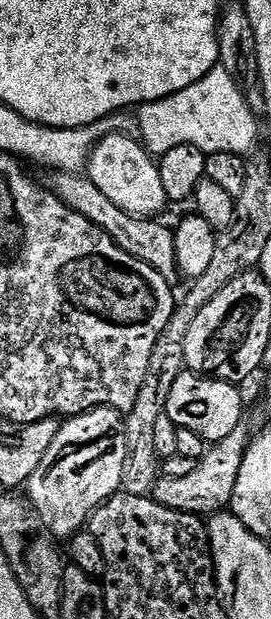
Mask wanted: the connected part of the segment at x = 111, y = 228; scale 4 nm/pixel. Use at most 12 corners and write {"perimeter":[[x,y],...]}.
{"perimeter":[[86,176],[51,192],[165,278],[180,276],[175,230],[121,211]]}

